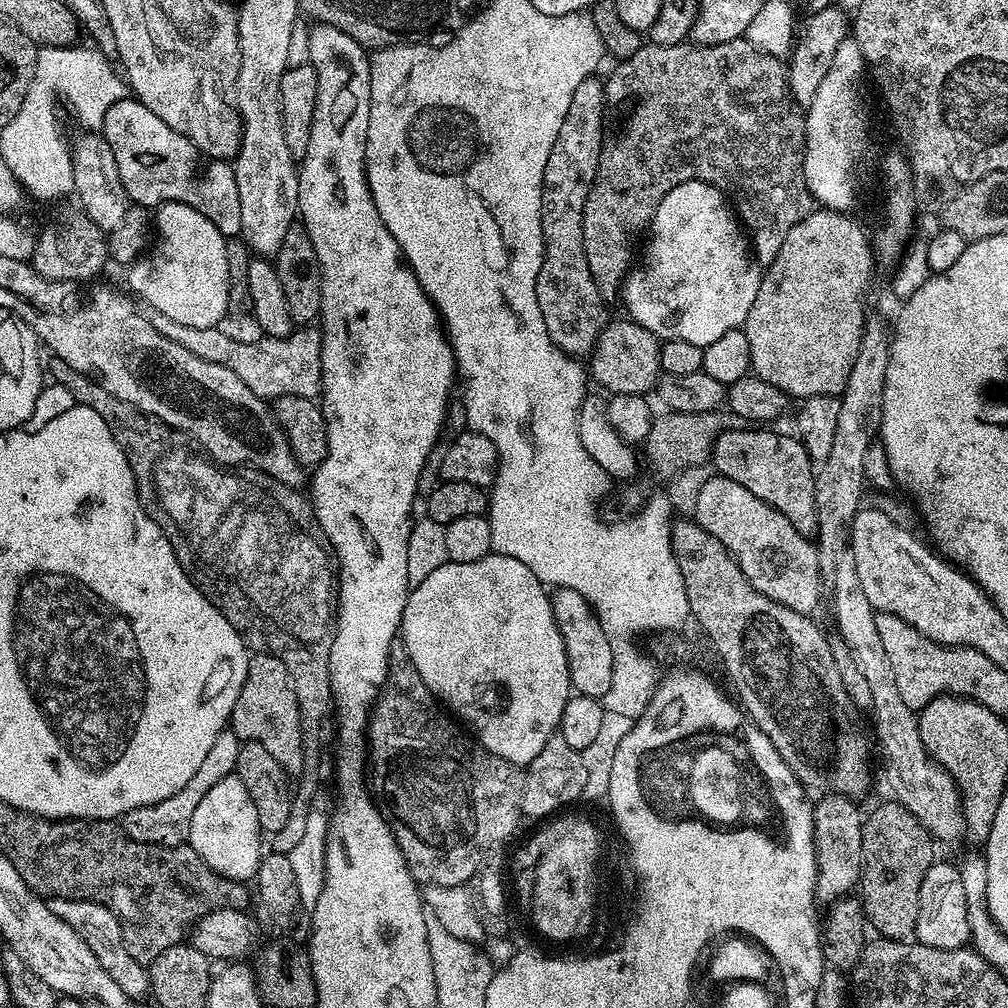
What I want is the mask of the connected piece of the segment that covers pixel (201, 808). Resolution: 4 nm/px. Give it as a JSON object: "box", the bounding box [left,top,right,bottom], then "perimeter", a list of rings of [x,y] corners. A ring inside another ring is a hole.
{"box":[187,774,262,882],"perimeter":[[[233,774],[210,786],[202,802],[198,802],[194,818],[190,818],[187,843],[218,875],[248,882],[255,877],[262,859],[260,839],[260,819],[254,802],[246,786]]]}

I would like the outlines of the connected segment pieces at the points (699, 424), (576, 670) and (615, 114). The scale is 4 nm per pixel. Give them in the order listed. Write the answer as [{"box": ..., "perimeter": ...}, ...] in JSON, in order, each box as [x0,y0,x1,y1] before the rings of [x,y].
[{"box":[642,410,727,480],"perimeter":[[[666,410],[653,419],[650,434],[642,445],[642,454],[658,480],[670,480],[677,472],[706,464],[711,459],[712,446],[727,427],[719,411],[715,412],[674,412]]]},{"box":[551,587,614,700],"perimeter":[[[557,587],[551,593],[551,598],[554,622],[566,646],[572,687],[579,695],[600,700],[610,690],[610,682],[614,679],[614,650],[610,646],[606,630],[600,625],[600,617],[590,601],[578,594],[578,590]]]},{"box":[582,38,814,302],"perimeter":[[[741,38],[730,42],[718,42],[718,46],[689,46],[687,43],[675,44],[674,46],[658,46],[651,42],[641,43],[640,49],[630,58],[619,61],[617,68],[609,74],[608,80],[603,81],[604,85],[604,141],[598,158],[598,170],[592,183],[590,194],[586,198],[584,207],[584,221],[582,222],[582,242],[584,243],[584,257],[586,266],[590,266],[590,278],[594,286],[598,286],[600,296],[605,302],[612,302],[612,299],[621,295],[624,287],[624,279],[627,278],[630,269],[633,267],[632,247],[640,235],[649,231],[652,219],[661,202],[674,190],[674,186],[682,186],[682,182],[701,180],[712,184],[719,192],[726,194],[738,217],[741,225],[746,229],[750,237],[750,247],[759,263],[767,266],[774,262],[778,250],[782,250],[782,241],[790,226],[798,226],[806,214],[814,211],[812,191],[804,177],[804,129],[805,113],[801,105],[792,99],[788,89],[788,70],[785,61],[774,58],[762,50],[758,50],[749,40]]]}]

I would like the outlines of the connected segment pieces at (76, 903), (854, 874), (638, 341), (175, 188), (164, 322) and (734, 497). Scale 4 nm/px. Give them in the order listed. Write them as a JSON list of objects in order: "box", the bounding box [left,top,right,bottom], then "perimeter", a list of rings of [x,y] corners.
[{"box":[47,898,149,998],"perimeter":[[[70,898],[49,899],[47,906],[50,910],[54,910],[54,914],[58,914],[58,918],[62,918],[62,922],[71,926],[74,934],[78,934],[78,938],[82,938],[86,946],[90,946],[94,958],[98,958],[98,966],[102,966],[102,970],[106,970],[106,974],[110,974],[110,978],[118,982],[118,987],[127,996],[141,998],[140,996],[149,995],[148,969],[145,965],[134,962],[134,958],[130,958],[130,950],[126,950],[126,942],[122,938],[120,919],[109,908],[98,902]]]},{"box":[812,794,862,898],"perimeter":[[[827,794],[820,801],[815,801],[812,810],[814,824],[814,842],[816,843],[816,866],[821,871],[818,884],[831,898],[844,898],[848,892],[860,883],[860,867],[862,866],[862,812],[856,809],[857,801],[851,796]]]},{"box":[590,318,662,396],"perimeter":[[[623,318],[624,320],[612,320],[609,319],[607,323],[605,323],[604,329],[601,330],[599,338],[596,340],[595,346],[592,348],[590,353],[590,361],[592,360],[592,372],[590,368],[590,376],[597,380],[598,383],[601,384],[602,387],[605,388],[603,391],[605,393],[611,394],[612,396],[617,396],[618,394],[638,394],[639,396],[643,396],[645,394],[651,393],[653,389],[655,389],[662,373],[660,371],[660,345],[661,341],[652,333],[650,330],[646,330],[641,326],[641,324],[635,324],[631,318]]]},{"box":[102,98,242,238],"perimeter":[[[122,98],[106,110],[102,135],[114,154],[114,162],[118,162],[122,186],[126,186],[133,205],[152,210],[162,204],[182,202],[210,218],[226,238],[241,235],[242,206],[238,206],[238,182],[231,163],[212,160],[200,164],[199,150],[135,98]]]},{"box":[150,312,322,402],"perimeter":[[[152,312],[150,319],[154,330],[161,332],[166,338],[178,342],[190,354],[202,358],[206,362],[214,362],[218,366],[226,366],[226,370],[234,370],[246,386],[260,400],[275,402],[283,396],[301,396],[315,401],[320,396],[322,382],[322,342],[320,329],[316,326],[300,326],[289,336],[266,336],[258,342],[233,342],[217,328],[202,326],[182,326],[182,322],[174,322],[162,314]]]},{"box":[696,474,822,613],"perimeter":[[[719,474],[713,477],[696,492],[696,523],[726,546],[754,590],[795,612],[815,613],[822,583],[815,543],[798,534],[774,506],[754,498],[746,486]]]}]

